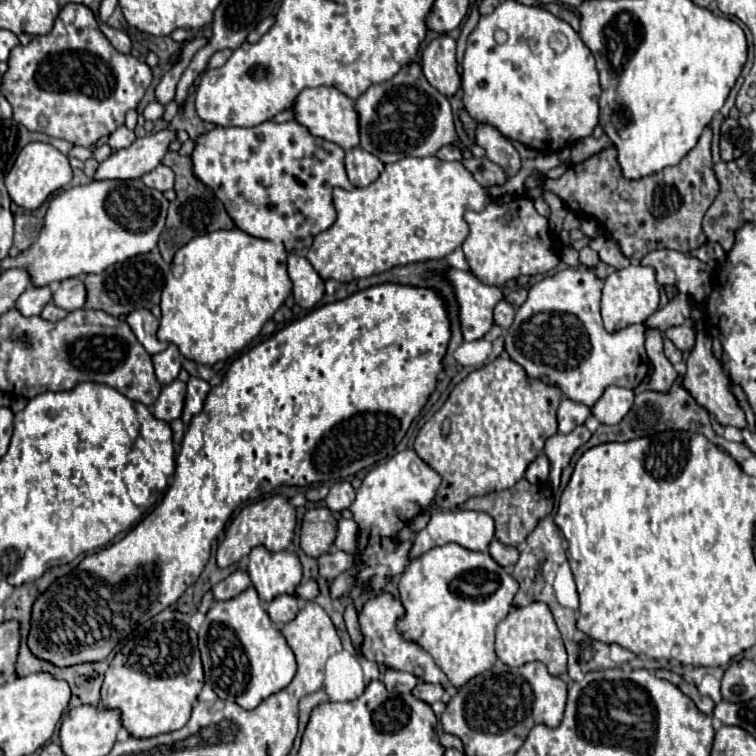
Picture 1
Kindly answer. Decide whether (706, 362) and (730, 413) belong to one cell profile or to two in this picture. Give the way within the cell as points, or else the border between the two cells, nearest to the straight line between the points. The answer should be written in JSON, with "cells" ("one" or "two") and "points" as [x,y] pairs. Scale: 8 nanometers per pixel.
{"cells":"one","points":[[720,387]]}

